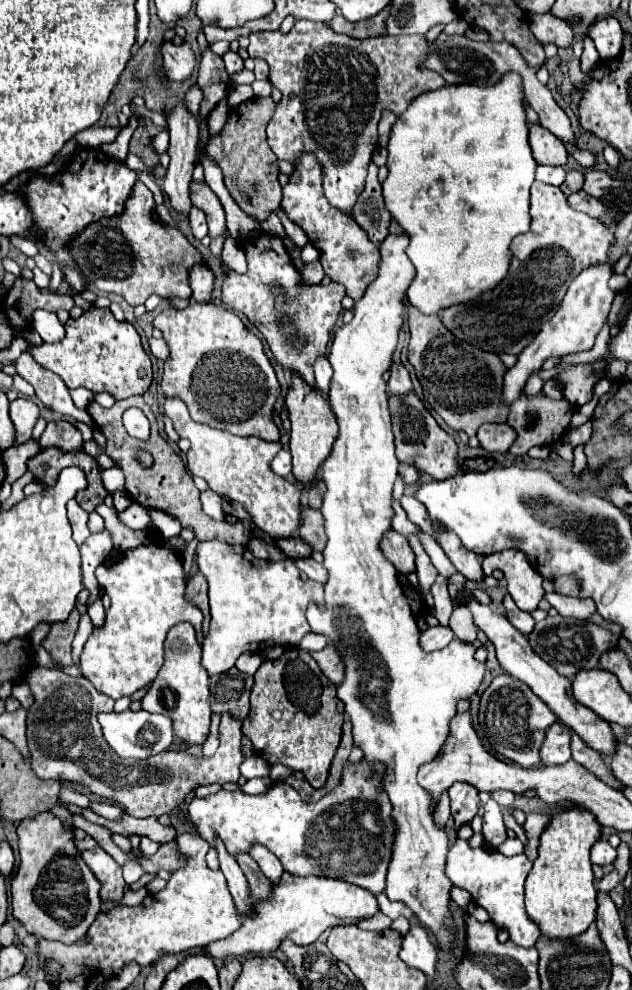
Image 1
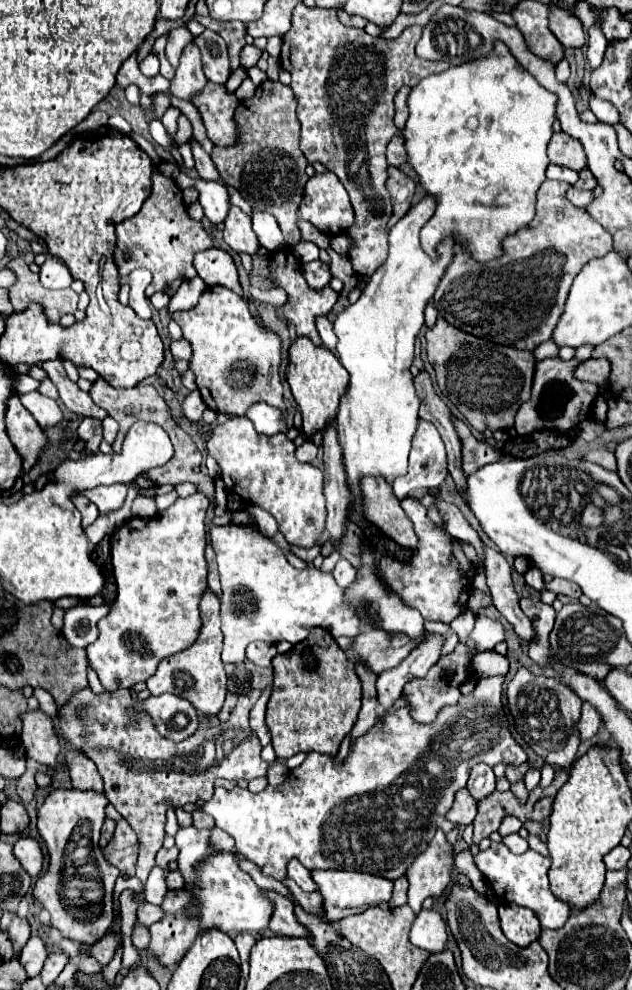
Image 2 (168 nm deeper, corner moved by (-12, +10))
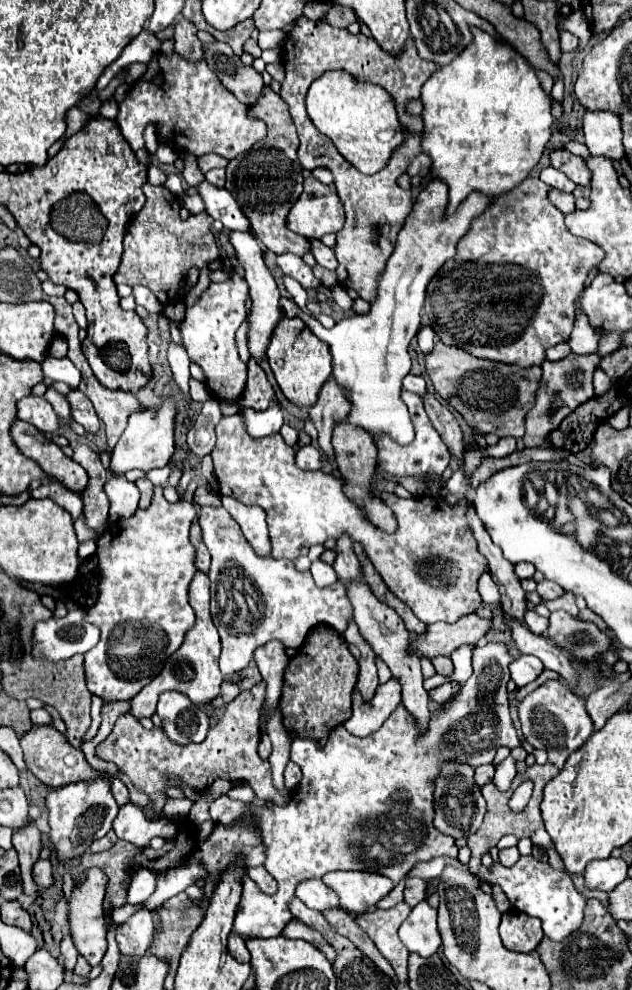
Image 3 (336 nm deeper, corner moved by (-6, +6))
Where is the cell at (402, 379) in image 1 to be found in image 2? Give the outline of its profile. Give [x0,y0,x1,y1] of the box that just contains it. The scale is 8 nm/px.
[414,371,466,497]

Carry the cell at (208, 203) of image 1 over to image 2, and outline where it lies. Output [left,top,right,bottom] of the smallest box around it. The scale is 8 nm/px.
[224,207,260,255]

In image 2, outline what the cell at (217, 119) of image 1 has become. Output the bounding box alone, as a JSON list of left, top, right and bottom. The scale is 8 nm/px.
[240,45,262,69]

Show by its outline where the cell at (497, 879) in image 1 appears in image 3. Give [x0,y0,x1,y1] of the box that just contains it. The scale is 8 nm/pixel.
[476,855,586,941]

